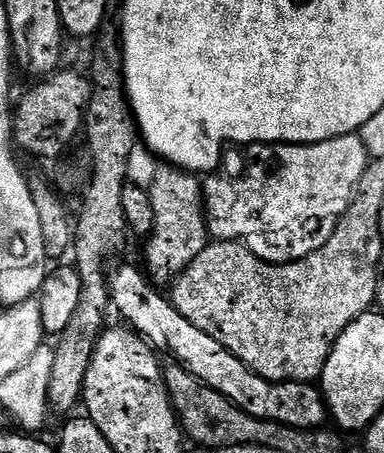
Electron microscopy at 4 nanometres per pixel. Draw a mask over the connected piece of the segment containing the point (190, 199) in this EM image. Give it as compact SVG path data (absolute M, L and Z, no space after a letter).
M160 163L157 178L153 178L149 189L153 202L153 230L146 237L147 268L145 272L156 285L170 285L178 280L184 270L191 265L193 258L201 254L209 243L209 233L203 207L203 193L200 185L175 184L176 169L170 164Z

